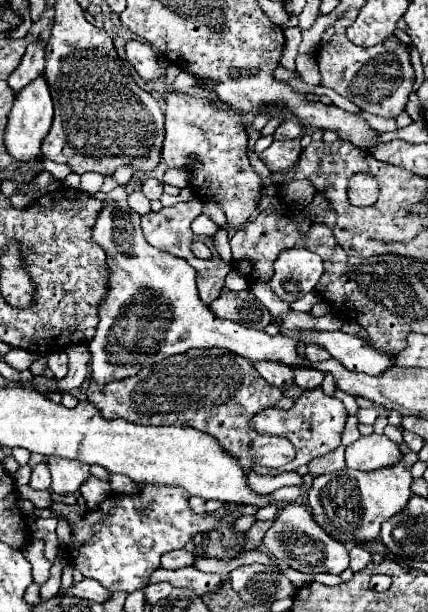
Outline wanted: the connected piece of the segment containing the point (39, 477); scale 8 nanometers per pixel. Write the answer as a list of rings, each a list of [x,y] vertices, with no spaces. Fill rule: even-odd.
[[[46,462],[40,463],[33,469],[31,475],[31,483],[33,489],[49,489],[51,486],[51,474],[49,466]]]

